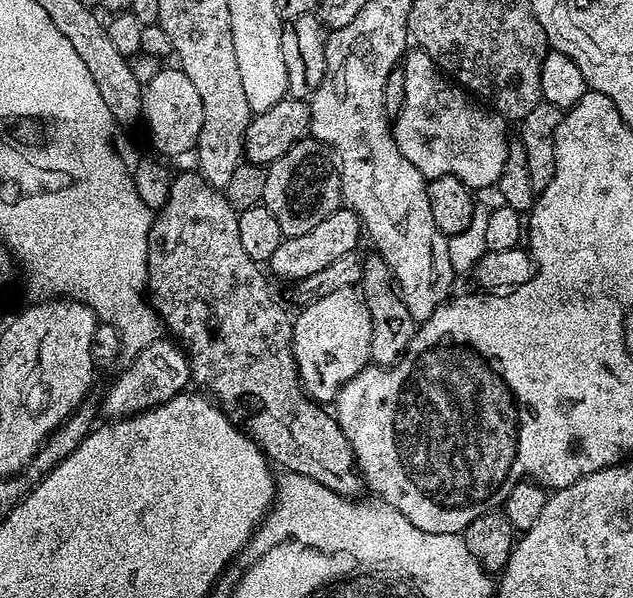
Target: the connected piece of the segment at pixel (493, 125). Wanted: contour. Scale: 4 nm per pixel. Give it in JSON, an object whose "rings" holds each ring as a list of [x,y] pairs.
{"rings":[[[408,48],[401,62],[401,68],[405,75],[405,103],[401,111],[393,117],[395,142],[401,155],[405,155],[405,159],[409,159],[409,163],[413,163],[413,167],[417,167],[417,171],[421,171],[421,175],[428,179],[453,175],[461,179],[461,183],[465,183],[472,191],[489,186],[492,188],[498,184],[510,145],[509,136],[507,137],[507,128],[509,128],[507,118],[502,117],[486,104],[480,103],[466,89],[448,79],[423,49]]]}

